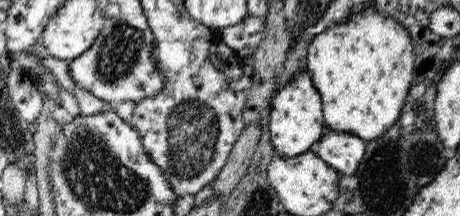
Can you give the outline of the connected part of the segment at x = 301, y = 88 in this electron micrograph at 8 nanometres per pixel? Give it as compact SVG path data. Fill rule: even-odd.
M306 71L296 74L290 84L283 86L271 100L268 130L276 156L296 158L310 152L310 148L327 132L322 112L320 93L314 88L312 78Z

